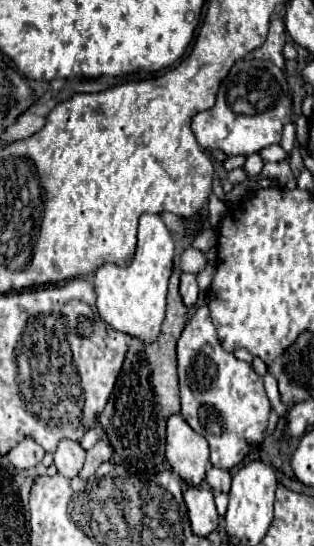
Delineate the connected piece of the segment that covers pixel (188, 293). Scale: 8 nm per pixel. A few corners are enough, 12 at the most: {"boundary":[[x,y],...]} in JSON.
{"boundary":[[181,273],[179,293],[187,307],[197,301],[199,287],[191,273]]}

